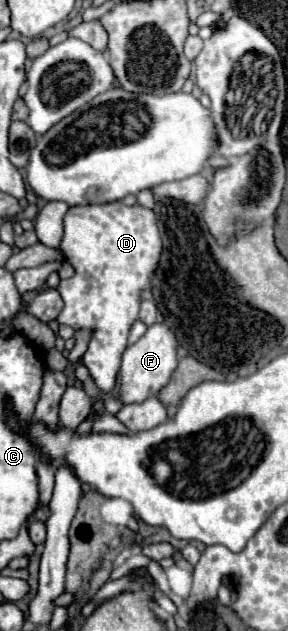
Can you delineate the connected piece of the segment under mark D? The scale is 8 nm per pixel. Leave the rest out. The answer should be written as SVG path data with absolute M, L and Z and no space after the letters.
M110 202L104 206L72 206L64 216L60 252L74 268L74 276L60 280L58 292L64 300L64 310L58 322L74 330L90 332L82 362L100 392L100 396L92 398L92 414L76 428L76 434L86 436L92 432L94 420L106 412L104 398L116 386L120 358L128 346L128 332L138 320L142 292L150 288L150 280L160 262L162 238L154 212L140 204L124 206L122 202Z

